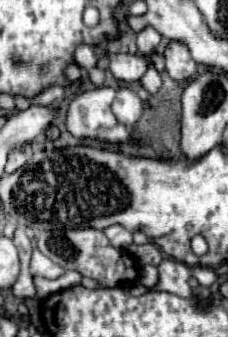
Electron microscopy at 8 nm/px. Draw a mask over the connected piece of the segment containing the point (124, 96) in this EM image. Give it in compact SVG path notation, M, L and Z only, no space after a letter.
M118 89L112 111L124 125L132 127L142 117L142 99L132 89Z

